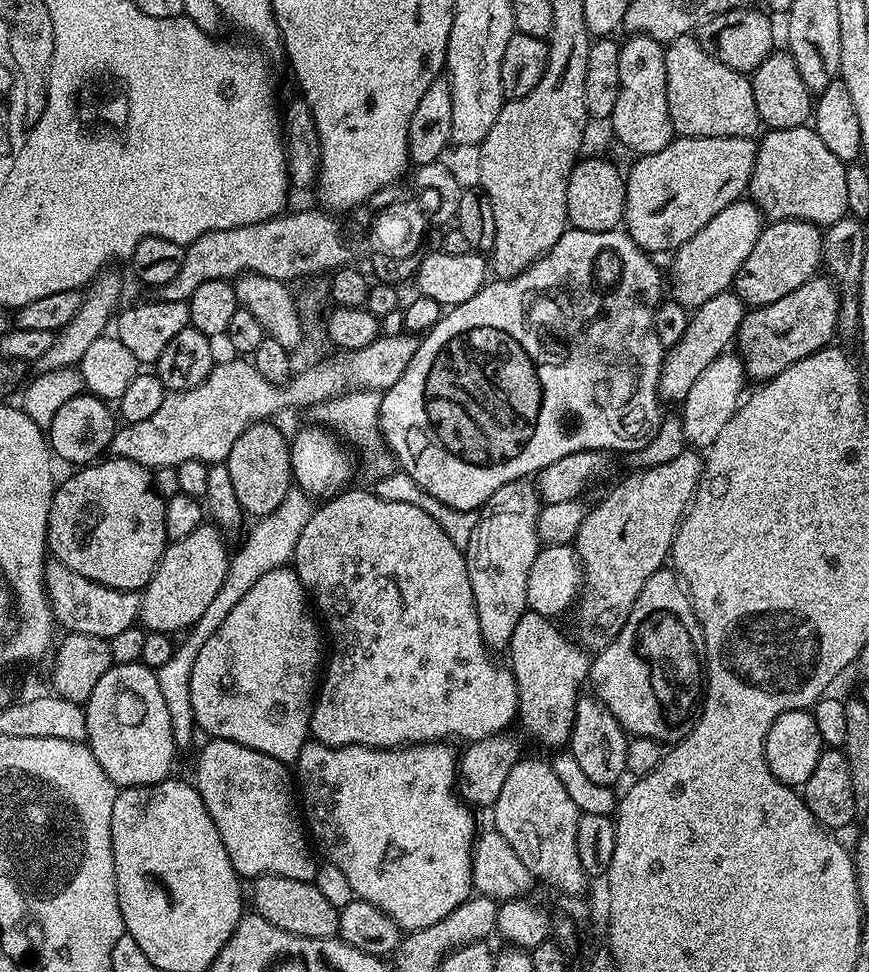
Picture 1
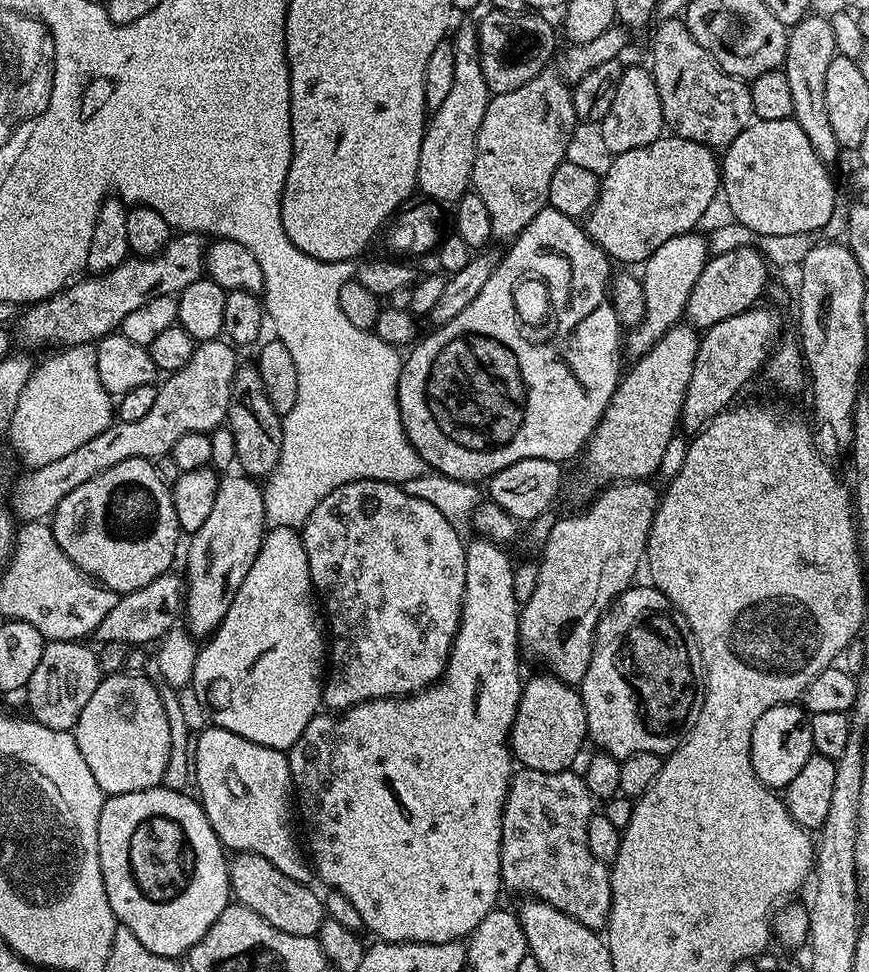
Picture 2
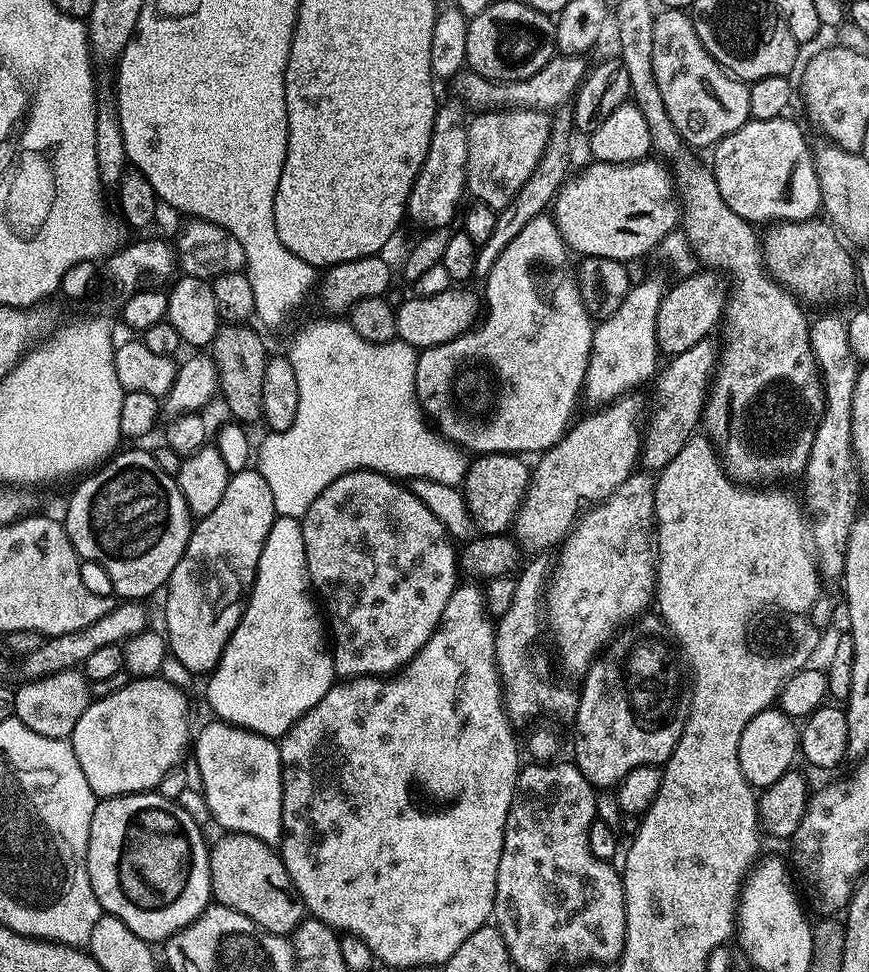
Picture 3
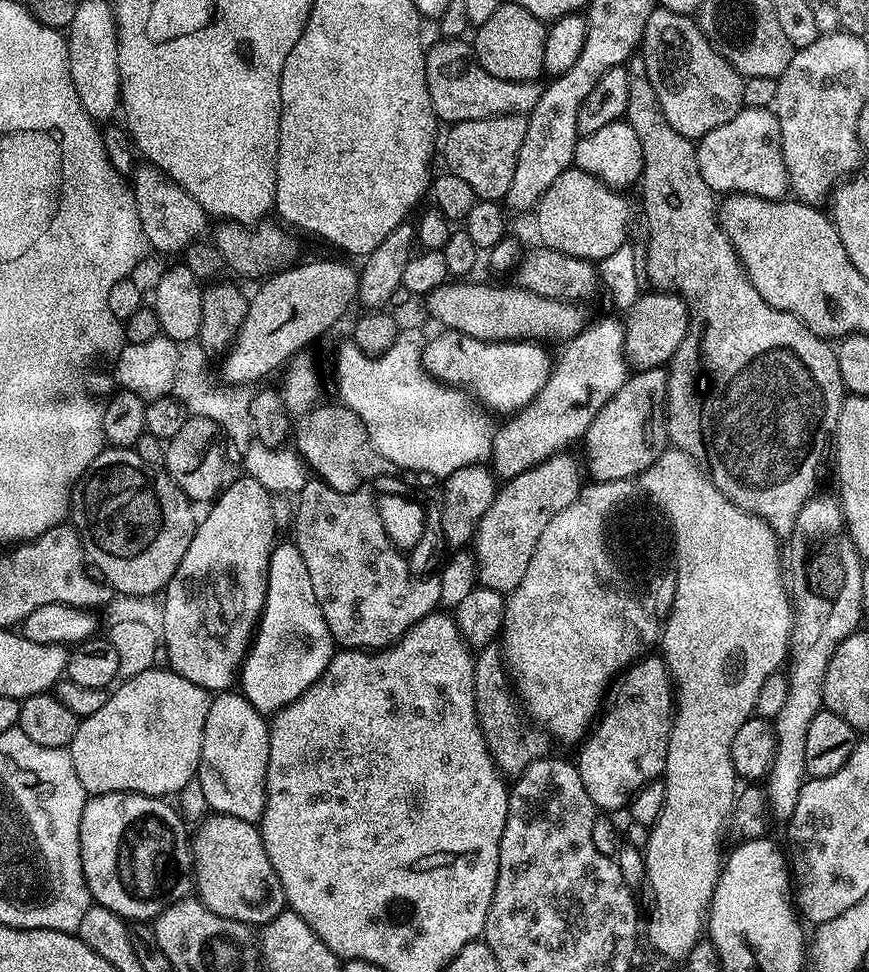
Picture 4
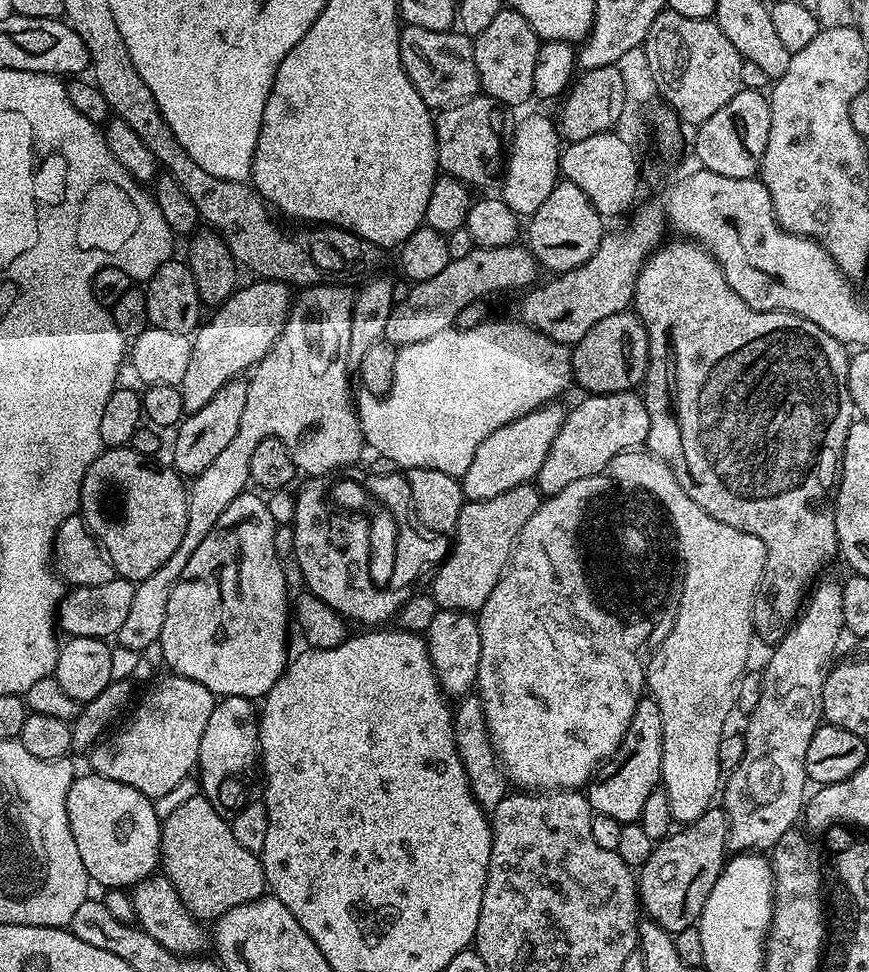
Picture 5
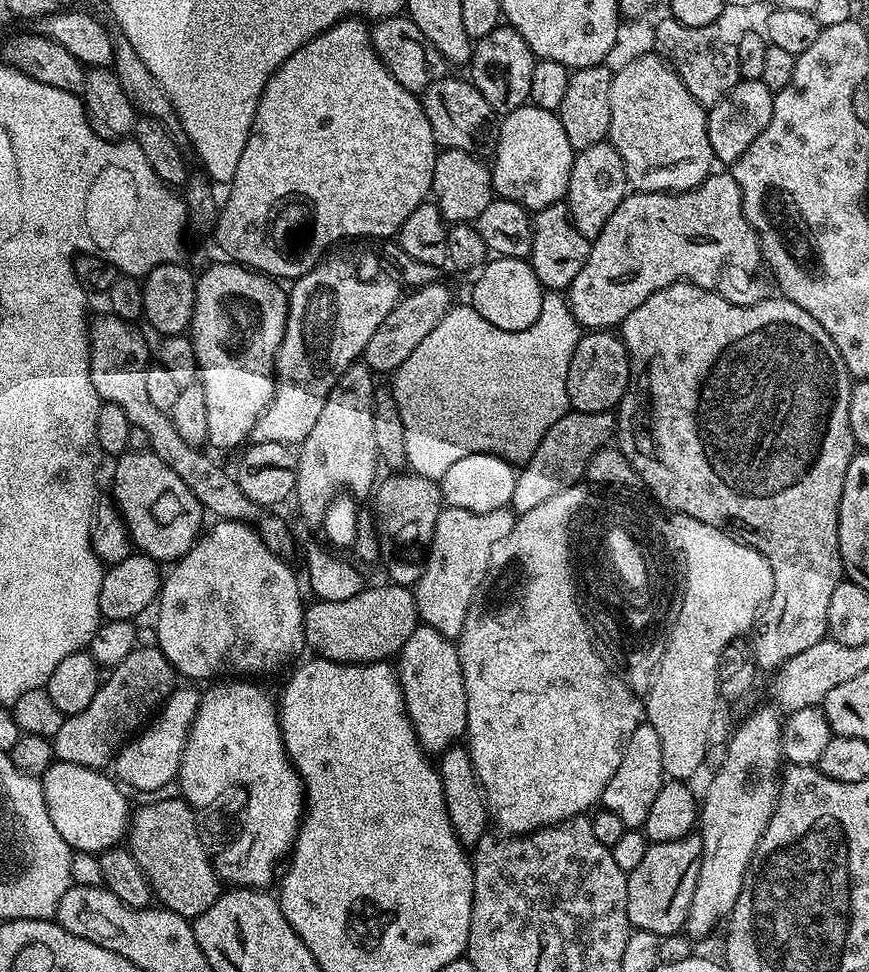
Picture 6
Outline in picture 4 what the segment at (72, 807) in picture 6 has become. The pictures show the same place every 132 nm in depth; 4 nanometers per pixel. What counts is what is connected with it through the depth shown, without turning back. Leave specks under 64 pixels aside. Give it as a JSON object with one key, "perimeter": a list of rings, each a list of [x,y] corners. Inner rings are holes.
{"perimeter":[[[114,792],[89,795],[80,823],[82,874],[95,903],[121,916],[125,922],[152,922],[174,902],[187,900],[194,892],[192,842],[186,823],[167,799],[142,793]]]}

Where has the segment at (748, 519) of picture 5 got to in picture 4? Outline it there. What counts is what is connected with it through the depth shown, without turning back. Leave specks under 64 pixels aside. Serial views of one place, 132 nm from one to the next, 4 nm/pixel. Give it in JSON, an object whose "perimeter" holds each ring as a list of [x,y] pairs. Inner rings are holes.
{"perimeter":[[[633,59],[630,68],[630,98],[624,115],[642,142],[644,159],[638,189],[644,199],[648,249],[642,252],[642,268],[648,271],[653,289],[683,298],[688,306],[688,324],[694,324],[698,314],[702,316],[694,362],[694,402],[702,432],[699,455],[704,455],[708,479],[731,504],[765,520],[777,537],[787,538],[802,506],[817,495],[820,467],[834,444],[838,414],[846,395],[836,349],[825,337],[815,336],[797,316],[770,306],[754,290],[730,238],[720,229],[718,200],[698,170],[696,144],[666,122],[658,94],[654,94],[650,78],[643,73],[643,59]]]}

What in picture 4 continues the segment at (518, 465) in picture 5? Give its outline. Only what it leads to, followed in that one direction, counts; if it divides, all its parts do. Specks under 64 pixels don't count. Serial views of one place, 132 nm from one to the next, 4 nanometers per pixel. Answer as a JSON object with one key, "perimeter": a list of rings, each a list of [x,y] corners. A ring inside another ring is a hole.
{"perimeter":[[[619,319],[600,320],[597,324],[589,323],[585,328],[563,345],[564,353],[560,361],[551,365],[548,380],[537,392],[537,396],[521,410],[509,415],[504,425],[495,429],[492,437],[492,455],[490,468],[501,481],[513,480],[518,474],[530,470],[534,465],[546,462],[546,458],[561,455],[567,444],[572,444],[583,437],[585,430],[594,422],[598,410],[610,402],[614,394],[624,385],[630,375],[629,365],[624,358],[624,328]]]}

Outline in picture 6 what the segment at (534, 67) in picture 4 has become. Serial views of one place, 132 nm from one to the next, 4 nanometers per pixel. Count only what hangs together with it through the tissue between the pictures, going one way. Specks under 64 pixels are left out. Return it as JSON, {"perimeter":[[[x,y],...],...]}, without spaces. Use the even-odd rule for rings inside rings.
{"perimeter":[[[507,26],[490,30],[490,34],[473,43],[470,79],[497,117],[506,117],[529,103],[530,77],[534,74],[537,59],[530,46],[526,46],[526,38],[522,38],[518,30]]]}

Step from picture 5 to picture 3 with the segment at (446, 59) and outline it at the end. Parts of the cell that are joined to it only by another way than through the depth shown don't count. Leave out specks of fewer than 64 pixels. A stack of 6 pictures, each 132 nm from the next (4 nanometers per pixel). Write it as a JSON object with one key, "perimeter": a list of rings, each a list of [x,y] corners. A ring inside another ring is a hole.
{"perimeter":[[[559,54],[550,58],[538,74],[530,74],[530,78],[521,80],[491,80],[482,78],[477,72],[471,70],[461,70],[451,77],[450,84],[456,91],[455,99],[459,101],[465,109],[473,113],[482,112],[506,112],[513,108],[522,110],[534,110],[535,112],[551,113],[565,105],[580,88],[581,81],[586,75],[586,62],[584,56],[561,56]]]}

